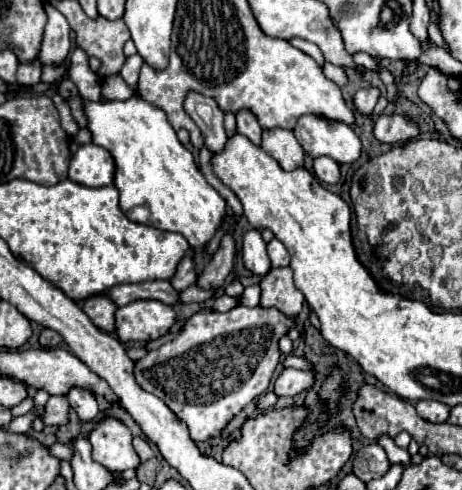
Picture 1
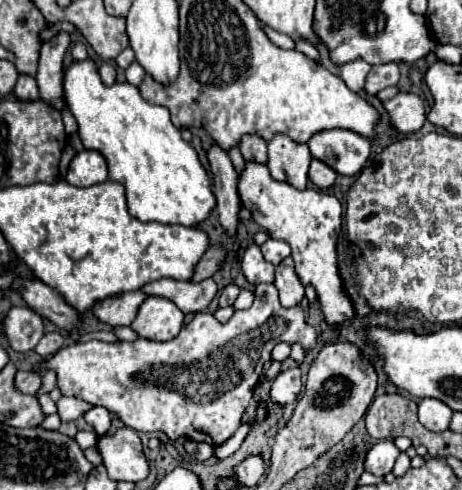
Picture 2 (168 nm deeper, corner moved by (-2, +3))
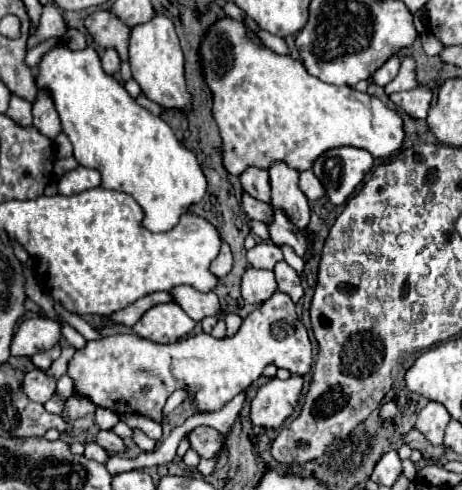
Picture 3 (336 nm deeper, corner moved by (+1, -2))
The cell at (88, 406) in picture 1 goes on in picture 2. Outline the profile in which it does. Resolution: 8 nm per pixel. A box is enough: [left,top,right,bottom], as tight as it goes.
[84,406,112,436]

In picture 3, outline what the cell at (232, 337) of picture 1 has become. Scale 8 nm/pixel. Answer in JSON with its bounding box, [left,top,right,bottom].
[67,293,311,423]

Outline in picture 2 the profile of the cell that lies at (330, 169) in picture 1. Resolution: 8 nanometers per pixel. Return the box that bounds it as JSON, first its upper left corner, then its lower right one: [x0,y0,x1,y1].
[308,158,334,190]

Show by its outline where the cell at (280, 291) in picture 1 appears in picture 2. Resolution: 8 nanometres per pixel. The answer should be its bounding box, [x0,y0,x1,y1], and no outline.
[274,258,304,306]

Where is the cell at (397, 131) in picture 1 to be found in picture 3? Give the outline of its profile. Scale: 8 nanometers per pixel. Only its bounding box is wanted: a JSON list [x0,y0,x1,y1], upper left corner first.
[389,87,431,119]

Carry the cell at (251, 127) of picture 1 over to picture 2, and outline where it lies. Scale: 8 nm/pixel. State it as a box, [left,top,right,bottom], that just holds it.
[240,136,268,164]

